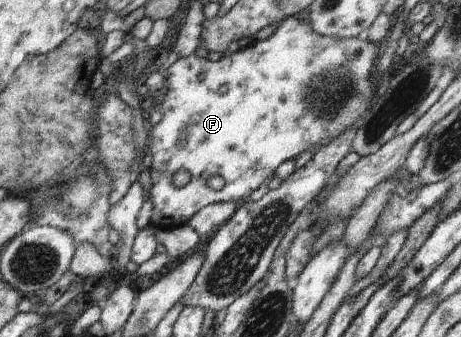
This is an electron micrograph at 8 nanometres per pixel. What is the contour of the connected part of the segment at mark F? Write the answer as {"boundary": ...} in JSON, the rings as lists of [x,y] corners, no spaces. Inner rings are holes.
{"boundary":[[[291,16],[280,21],[280,26],[276,29],[276,32],[266,41],[255,41],[245,49],[240,48],[236,53],[227,51],[218,61],[210,62],[204,58],[197,57],[195,54],[190,55],[188,58],[179,58],[169,68],[168,78],[165,79],[166,87],[169,87],[169,89],[166,89],[166,97],[164,97],[164,103],[160,107],[163,113],[162,120],[154,128],[148,128],[148,140],[145,146],[145,149],[152,148],[154,157],[150,168],[151,181],[153,183],[148,195],[154,206],[153,222],[161,225],[182,226],[187,224],[200,209],[211,204],[244,203],[254,191],[269,181],[282,163],[288,160],[296,160],[306,151],[310,151],[310,149],[320,149],[320,147],[328,144],[344,131],[351,129],[356,124],[356,121],[372,107],[373,101],[378,97],[375,92],[377,85],[373,86],[370,83],[370,79],[374,76],[382,49],[382,44],[370,42],[368,39],[364,39],[363,36],[343,39],[320,36],[312,30],[308,20],[300,21]],[[201,72],[204,75],[204,79],[199,77]],[[222,87],[226,87],[224,93],[220,91]],[[182,140],[186,141],[186,145],[179,145]],[[181,170],[188,171],[190,181],[185,187],[178,188],[172,184],[172,180],[174,175]],[[216,175],[224,179],[224,187],[220,191],[215,191],[207,185],[207,180],[210,176]]]}

